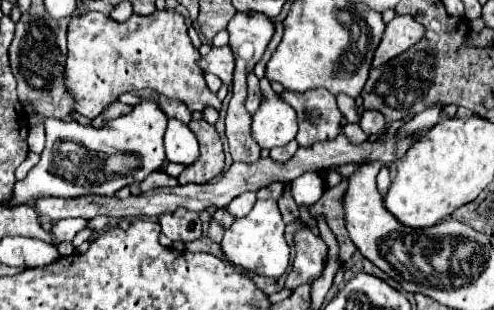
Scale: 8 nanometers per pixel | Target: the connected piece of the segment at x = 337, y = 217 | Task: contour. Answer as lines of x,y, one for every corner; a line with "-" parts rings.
344,180
336,188
326,190
322,194
322,198
310,208
310,214
312,214
312,218
318,218
318,216
326,218
326,224
332,230
332,234
336,236
338,246
340,246
340,260
348,260
356,252
356,246
352,244
346,230
344,210
340,199
342,192
344,192

